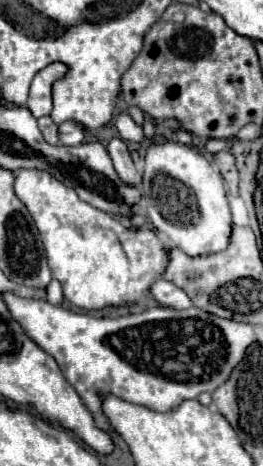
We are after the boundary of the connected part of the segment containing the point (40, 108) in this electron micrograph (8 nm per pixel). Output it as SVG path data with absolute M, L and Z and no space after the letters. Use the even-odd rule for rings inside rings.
M51 62L49 66L45 66L43 70L37 72L27 100L27 108L31 110L35 118L39 119L42 116L50 115L51 84L59 78L65 78L67 70L69 68L63 62Z

